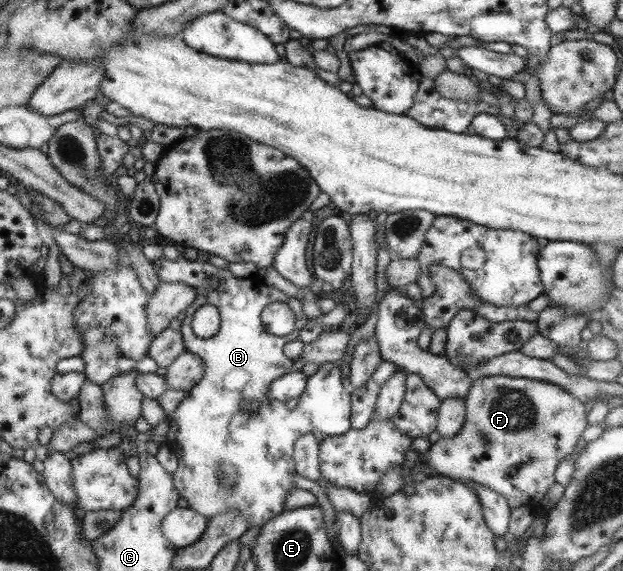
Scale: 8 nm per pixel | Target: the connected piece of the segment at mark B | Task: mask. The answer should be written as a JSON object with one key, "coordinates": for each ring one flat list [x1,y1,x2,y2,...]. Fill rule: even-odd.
{"coordinates":[[181,255,175,260,159,257,152,261,154,274,160,283,179,282,191,286,197,296,184,310,181,320,180,336,182,346,186,351,199,356,204,366,204,374,189,391,184,393,180,404,167,415,169,424,163,444,176,456,177,467,173,473,173,485,180,497,186,500,187,507,205,518,205,522,217,514,233,512,245,518,247,528,260,528,269,518,280,514,284,508,286,495,296,486,292,479,295,474,295,464,292,458,296,439,311,431,318,431,324,436,340,436,349,429,350,391,342,384,341,371,333,362,320,364,315,374,307,378,302,394,294,409,288,409,283,402,274,401,267,396,266,391,272,380,283,374,290,373,293,360,282,354,282,346,290,340,297,340,299,332,305,325,306,318,302,313,301,298,288,297,275,287,267,286,259,277,237,278,225,268,217,268,207,261,190,261],[210,276,219,278,216,288,207,286,205,280],[271,302,284,302,295,314,295,327,286,336,268,334,259,319,262,309],[202,304,211,304,219,310,219,330,210,338,196,338,190,323,194,311],[257,402,257,409,249,412,247,404]]}

